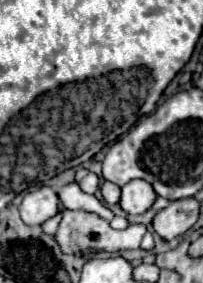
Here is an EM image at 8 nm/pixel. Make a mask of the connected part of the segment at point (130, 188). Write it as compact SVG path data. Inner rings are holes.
M130 180L126 186L122 186L120 206L128 214L144 214L154 200L156 192L152 192L152 186L146 180Z

